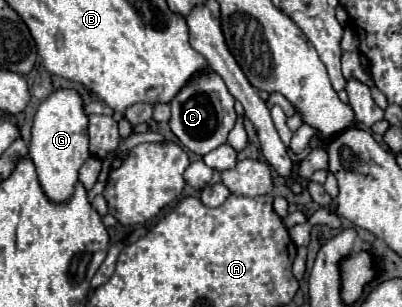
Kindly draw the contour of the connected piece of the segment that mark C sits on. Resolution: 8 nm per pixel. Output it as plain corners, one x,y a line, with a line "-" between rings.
211,68
199,70
171,100
171,120
169,120
171,132
181,140
185,148
189,148
199,156
205,156
207,152
215,150
227,140
227,134
237,118
233,102
235,102
233,96
227,92
225,82
215,70

